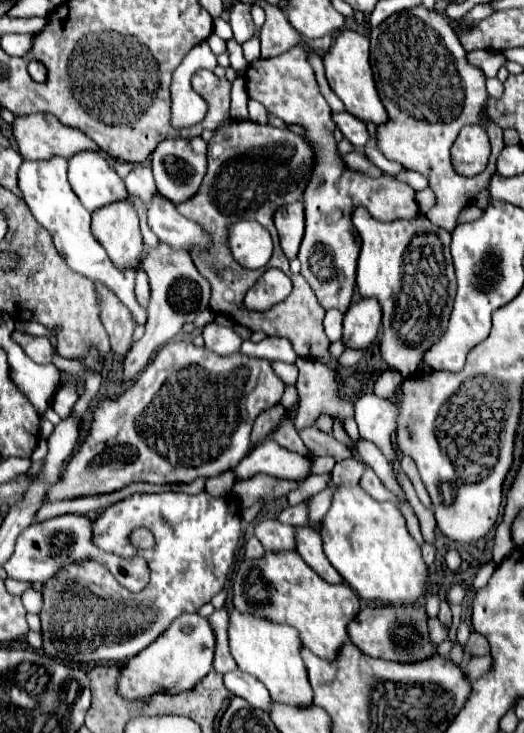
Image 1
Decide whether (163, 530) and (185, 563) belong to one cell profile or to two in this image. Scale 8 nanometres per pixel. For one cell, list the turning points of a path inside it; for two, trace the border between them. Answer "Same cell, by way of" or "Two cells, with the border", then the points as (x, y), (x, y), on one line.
Same cell, by way of (171, 563)

